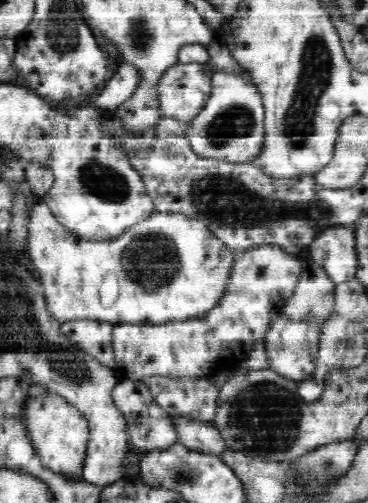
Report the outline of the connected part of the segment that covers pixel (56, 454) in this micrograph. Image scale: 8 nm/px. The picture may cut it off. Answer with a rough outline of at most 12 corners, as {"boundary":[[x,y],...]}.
{"boundary":[[27,397],[23,422],[42,465],[80,473],[89,430],[63,397]]}

